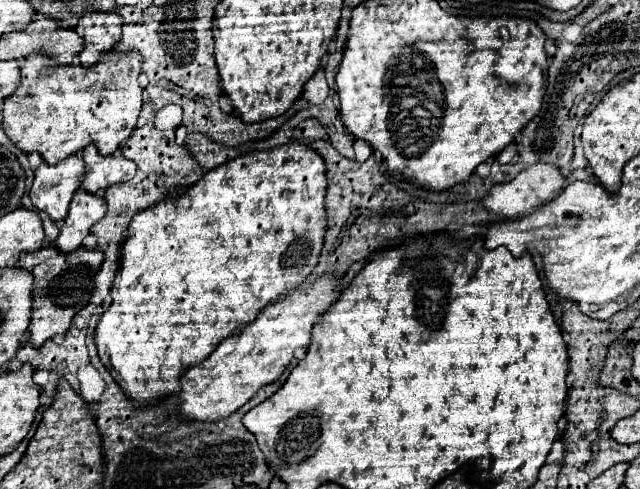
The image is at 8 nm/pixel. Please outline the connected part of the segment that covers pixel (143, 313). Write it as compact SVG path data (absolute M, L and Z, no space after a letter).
M290 142L272 150L258 150L250 152L244 156L238 156L234 160L228 160L226 164L220 164L218 168L212 168L206 172L196 184L186 186L186 190L180 190L172 194L170 198L166 196L160 200L160 204L154 204L138 214L134 214L130 226L128 226L128 240L122 246L122 258L120 258L120 268L116 272L116 280L112 284L110 296L112 304L108 310L102 314L94 338L98 346L98 356L102 364L112 372L112 378L122 386L126 396L136 400L140 406L150 404L152 400L158 400L164 394L178 392L178 380L182 376L180 368L188 368L188 364L198 364L206 360L216 350L216 344L228 338L238 322L252 322L262 308L266 308L270 302L278 300L282 294L298 288L306 276L310 274L310 264L318 264L318 256L324 244L324 234L326 234L326 164L322 164L322 156L314 152L306 142Z

